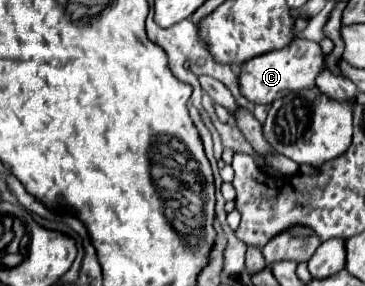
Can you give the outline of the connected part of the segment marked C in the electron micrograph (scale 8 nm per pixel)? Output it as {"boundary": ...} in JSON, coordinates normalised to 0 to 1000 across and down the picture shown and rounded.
{"boundary":[[[808,133],[792,161],[770,175],[742,175],[721,196],[699,196],[671,224],[660,224],[660,266],[655,266],[660,329],[693,364],[748,364],[759,343],[775,343],[803,315],[863,308],[863,280],[868,259],[879,259],[879,238],[890,245],[890,189],[874,168],[874,154]]]}

